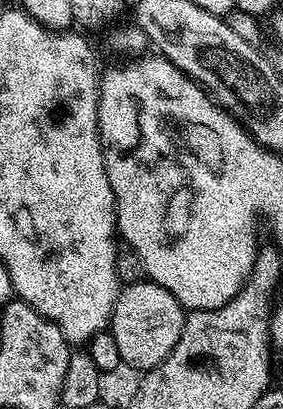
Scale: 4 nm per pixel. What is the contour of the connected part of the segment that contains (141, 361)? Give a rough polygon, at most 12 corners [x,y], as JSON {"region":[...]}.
{"region":[[128,283],[109,330],[126,366],[156,367],[185,308],[161,285]]}

